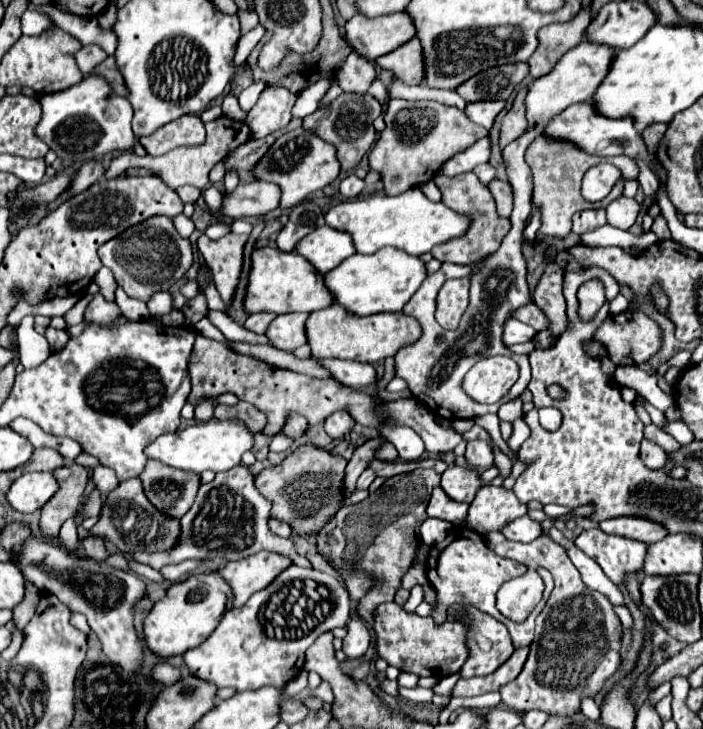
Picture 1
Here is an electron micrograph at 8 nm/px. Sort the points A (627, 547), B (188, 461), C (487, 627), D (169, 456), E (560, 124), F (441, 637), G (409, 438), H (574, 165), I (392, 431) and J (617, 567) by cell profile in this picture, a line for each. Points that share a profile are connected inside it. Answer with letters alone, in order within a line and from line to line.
A J
B D
C
E
F
G I
H

